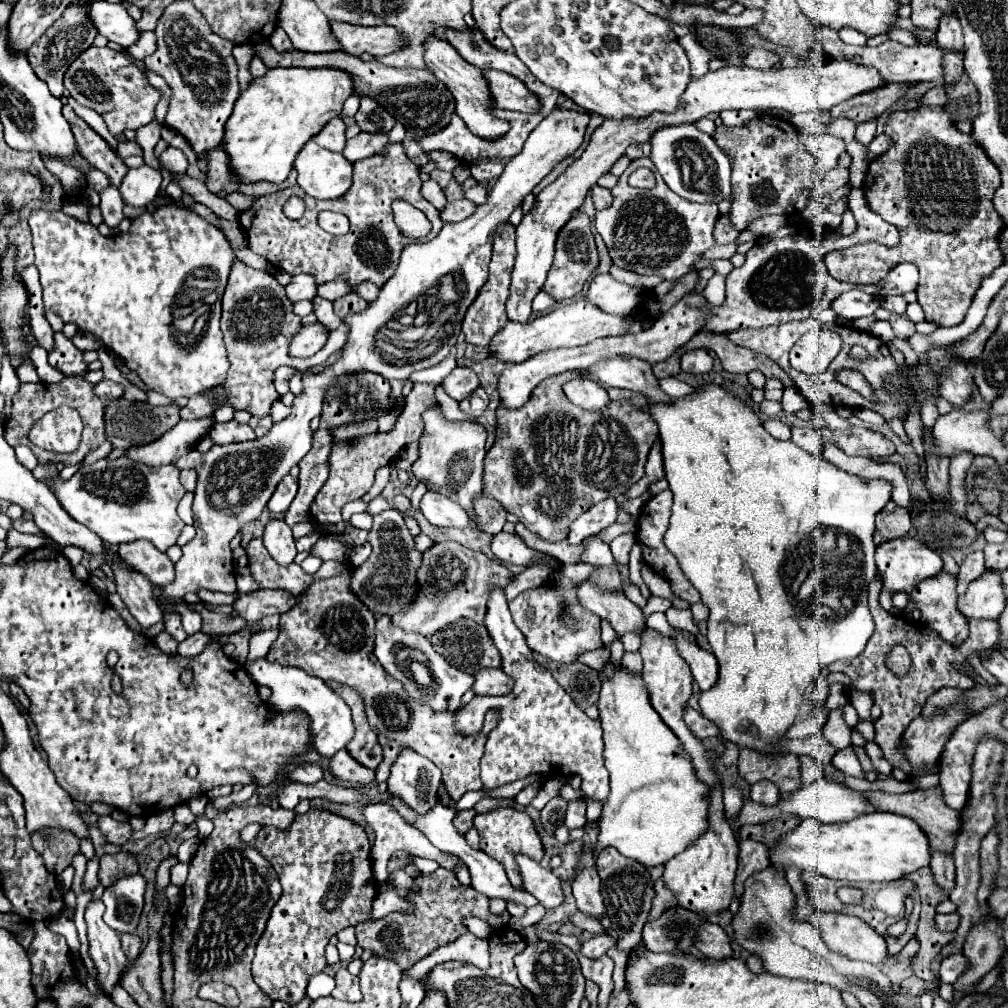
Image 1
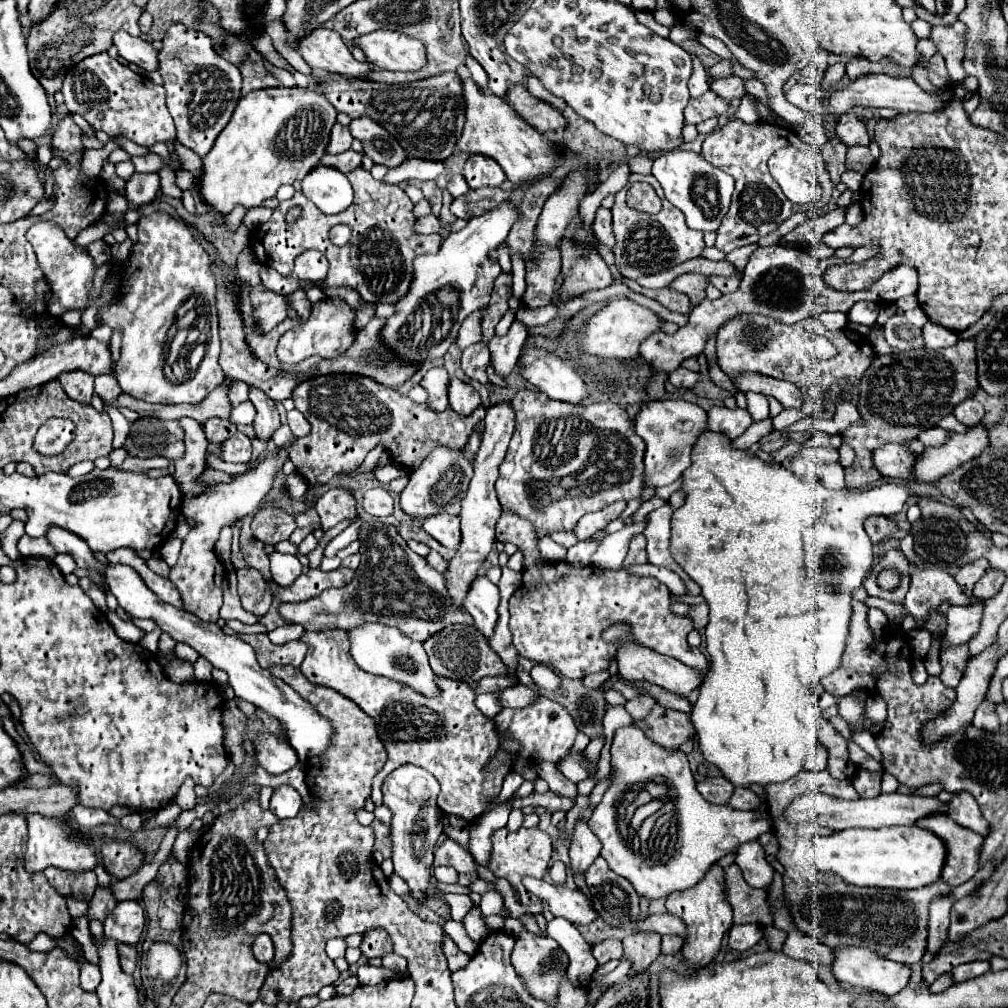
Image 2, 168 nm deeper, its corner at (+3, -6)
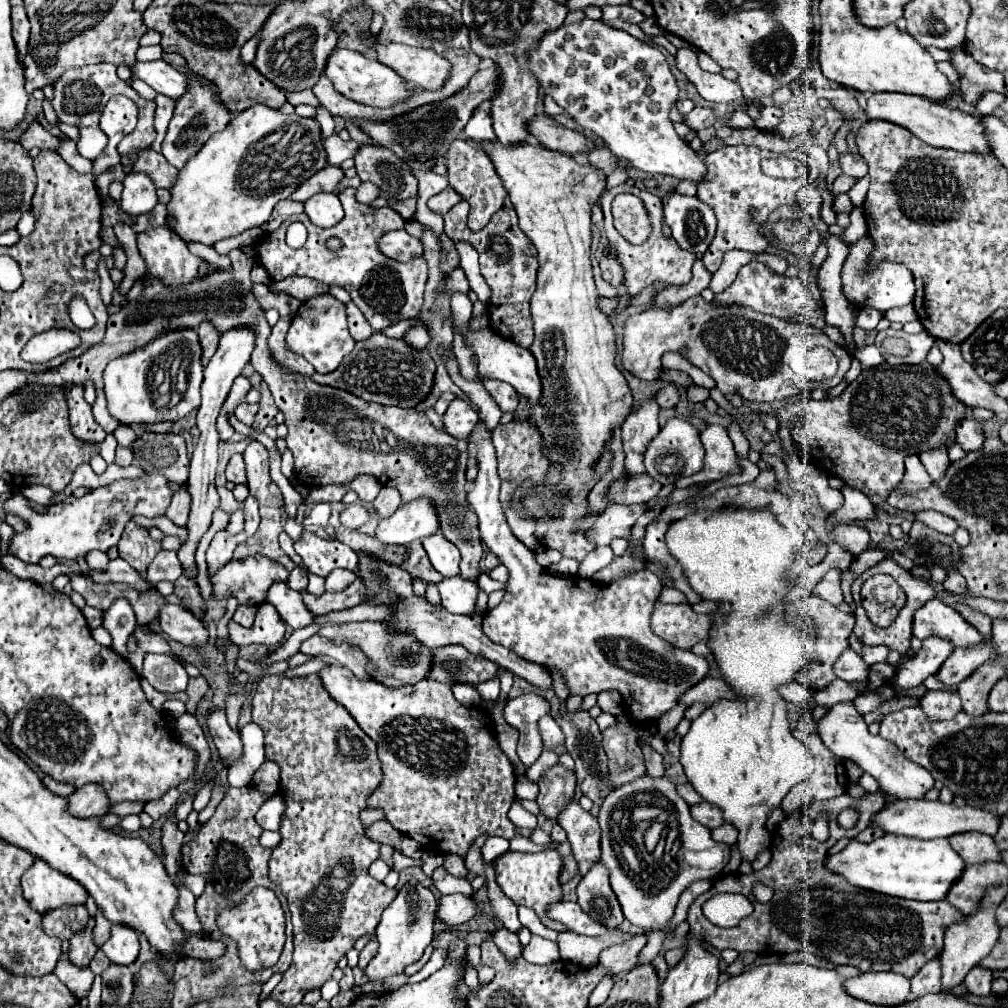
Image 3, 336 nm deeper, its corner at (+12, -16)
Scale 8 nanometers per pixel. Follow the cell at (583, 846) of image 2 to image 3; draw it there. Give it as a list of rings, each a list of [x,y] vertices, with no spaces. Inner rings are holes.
[[[576,800],[560,812],[558,824],[564,828],[574,852],[574,860],[598,862],[600,860],[600,826],[598,820],[586,812]]]

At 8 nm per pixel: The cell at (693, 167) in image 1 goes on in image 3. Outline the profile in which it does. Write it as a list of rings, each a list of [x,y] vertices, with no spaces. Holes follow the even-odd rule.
[[[666,190],[662,194],[662,204],[664,220],[680,248],[702,256],[716,234],[716,216],[712,206],[704,204],[698,196],[678,194],[676,190]]]

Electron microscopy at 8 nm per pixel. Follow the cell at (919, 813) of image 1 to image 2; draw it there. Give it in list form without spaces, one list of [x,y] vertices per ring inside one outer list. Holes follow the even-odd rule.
[[[949,816],[925,818],[917,822],[917,826],[935,832],[947,844],[949,858],[943,870],[945,884],[955,888],[975,876],[979,868],[979,854],[981,854],[981,846],[985,838],[981,838],[979,834],[973,834],[971,830],[957,826]]]

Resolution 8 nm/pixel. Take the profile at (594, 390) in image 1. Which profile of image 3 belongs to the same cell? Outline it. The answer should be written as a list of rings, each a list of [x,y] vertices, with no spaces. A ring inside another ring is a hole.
[[[468,324],[462,326],[462,334],[466,338],[468,344],[472,344],[472,350],[476,352],[476,364],[480,370],[480,376],[488,376],[488,378],[498,378],[502,382],[508,382],[510,386],[514,386],[514,390],[532,400],[532,402],[540,402],[542,396],[542,382],[538,376],[538,366],[536,366],[536,358],[532,356],[532,352],[528,348],[520,348],[520,344],[512,344],[510,340],[502,340],[498,334],[494,334],[488,328],[482,328],[478,332],[470,332]]]

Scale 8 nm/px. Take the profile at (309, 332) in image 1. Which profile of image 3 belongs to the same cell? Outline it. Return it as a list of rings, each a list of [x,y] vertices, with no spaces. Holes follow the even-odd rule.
[[[324,294],[306,300],[300,310],[292,318],[292,326],[286,336],[286,348],[298,356],[304,356],[316,372],[328,374],[338,368],[338,364],[348,356],[354,348],[354,338],[348,332],[346,322],[346,308],[342,302],[338,302],[334,296]]]

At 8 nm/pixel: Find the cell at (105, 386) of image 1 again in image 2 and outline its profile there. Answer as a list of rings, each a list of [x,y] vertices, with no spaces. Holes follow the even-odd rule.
[[[225,378],[221,386],[217,386],[203,402],[199,404],[177,404],[177,406],[161,406],[161,404],[147,404],[141,402],[137,398],[129,398],[129,394],[121,394],[119,400],[109,402],[117,408],[127,406],[131,410],[135,410],[139,416],[153,416],[153,418],[161,418],[161,420],[179,420],[183,416],[189,416],[193,420],[197,420],[199,424],[203,424],[205,420],[217,416],[223,420],[229,420],[231,416],[231,402],[227,398],[227,390],[231,386],[233,378]]]

